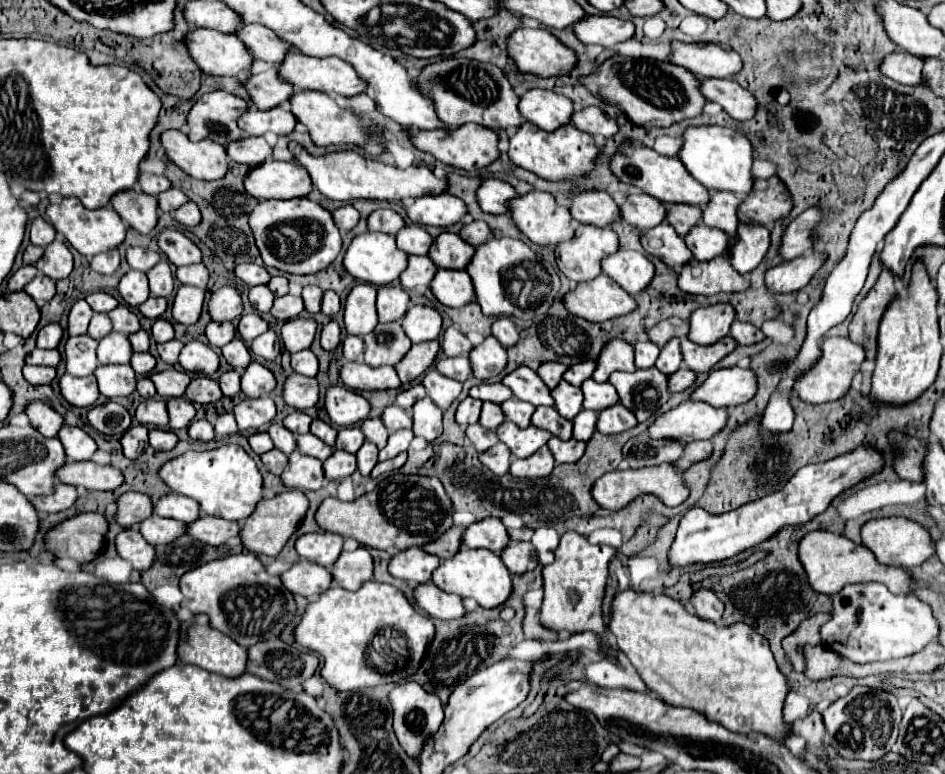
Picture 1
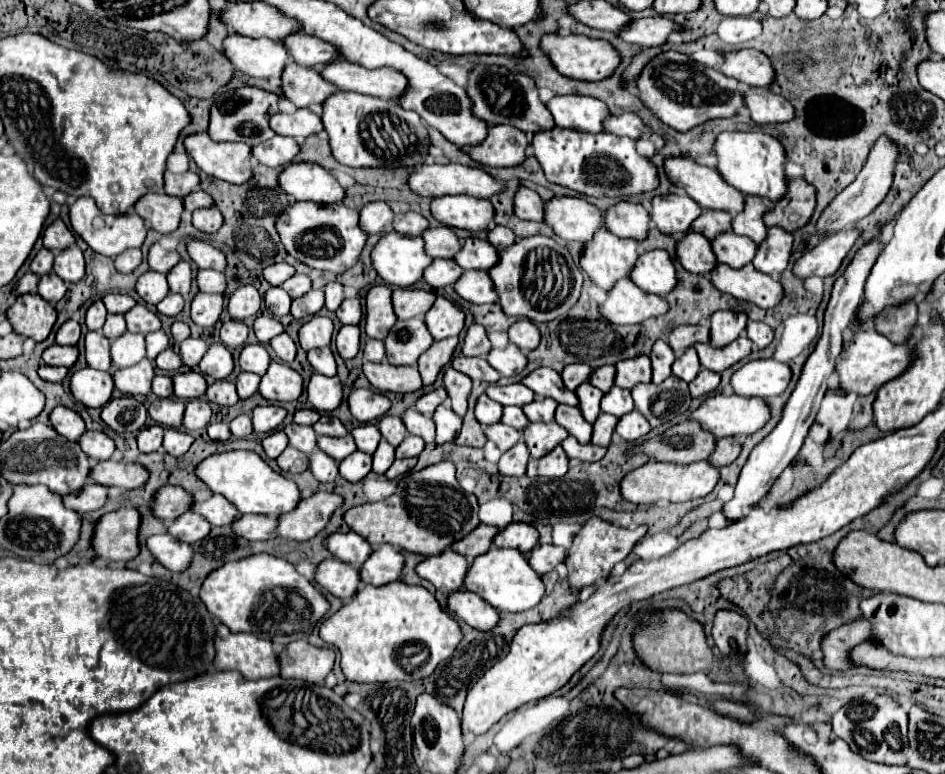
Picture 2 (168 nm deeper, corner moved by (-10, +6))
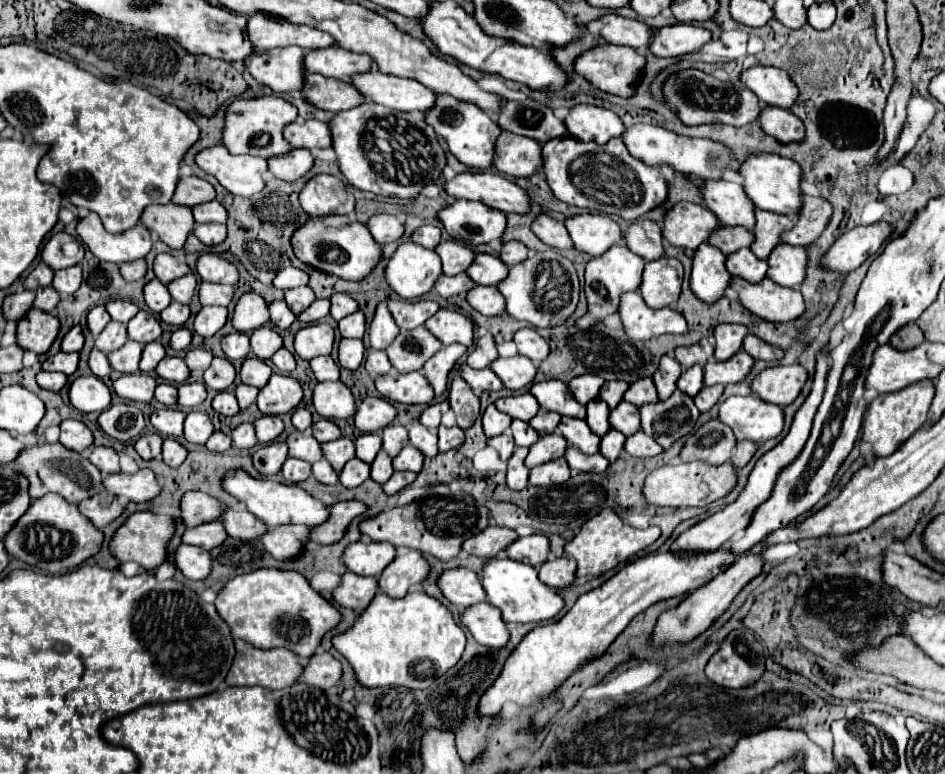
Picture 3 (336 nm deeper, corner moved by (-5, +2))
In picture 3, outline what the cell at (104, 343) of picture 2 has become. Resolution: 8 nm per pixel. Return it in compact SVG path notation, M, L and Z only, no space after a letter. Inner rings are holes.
M93 348L91 356L89 356L89 368L93 370L93 374L97 378L105 378L111 374L111 366L109 366L109 360L107 360L107 354L103 354L101 350Z

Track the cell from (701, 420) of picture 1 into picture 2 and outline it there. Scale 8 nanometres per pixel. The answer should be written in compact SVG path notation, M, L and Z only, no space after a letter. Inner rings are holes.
M710 394L690 414L690 420L704 426L716 438L748 436L762 428L768 418L770 412L762 398L744 398L738 394Z

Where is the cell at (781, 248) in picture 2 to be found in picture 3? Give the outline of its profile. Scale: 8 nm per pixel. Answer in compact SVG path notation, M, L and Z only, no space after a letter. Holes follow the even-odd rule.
M779 244L771 252L767 262L769 262L767 276L785 288L793 288L793 286L801 286L801 282L805 280L809 256L803 246Z

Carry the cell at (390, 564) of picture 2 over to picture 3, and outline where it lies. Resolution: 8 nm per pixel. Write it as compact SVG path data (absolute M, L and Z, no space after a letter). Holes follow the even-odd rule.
M403 550L395 562L379 576L379 590L391 598L403 598L411 586L423 584L429 576L429 564L417 550Z

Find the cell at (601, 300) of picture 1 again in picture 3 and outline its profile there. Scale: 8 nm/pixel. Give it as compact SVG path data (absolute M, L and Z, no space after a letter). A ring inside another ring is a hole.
M625 292L621 296L619 316L631 340L651 340L663 334L687 334L689 332L687 320L679 312L671 308L651 310L643 302L639 292Z

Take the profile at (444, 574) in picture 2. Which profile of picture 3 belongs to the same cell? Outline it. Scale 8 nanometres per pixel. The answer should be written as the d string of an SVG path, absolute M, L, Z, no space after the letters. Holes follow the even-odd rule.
M467 568L445 570L439 578L439 588L441 588L443 596L451 604L455 604L459 610L467 610L473 604L487 600L487 594L483 590L479 576Z

